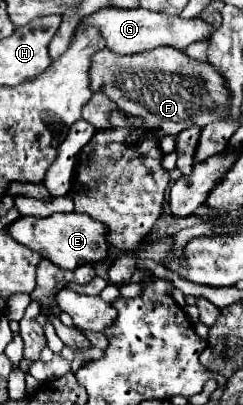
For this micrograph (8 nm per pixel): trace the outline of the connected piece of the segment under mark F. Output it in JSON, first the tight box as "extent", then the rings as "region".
{"extent":[91,47,227,137],"region":[[[159,47],[133,55],[117,55],[101,49],[91,57],[91,91],[107,95],[121,111],[143,117],[157,137],[177,135],[191,125],[205,127],[227,111],[223,77],[209,63],[191,61],[183,51]]]}

